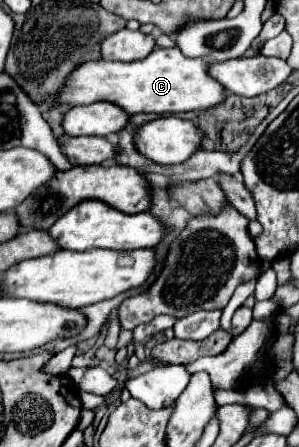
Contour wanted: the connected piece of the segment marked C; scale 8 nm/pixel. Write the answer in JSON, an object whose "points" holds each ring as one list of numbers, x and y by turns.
{"points":[[154,48,150,56,136,62,84,62,66,78,62,94,58,94,58,106,80,106,92,102,112,102,128,114,154,112,154,114,178,114,178,112,202,112,220,104,224,88,206,74,208,62,202,58,186,58,178,48]]}

